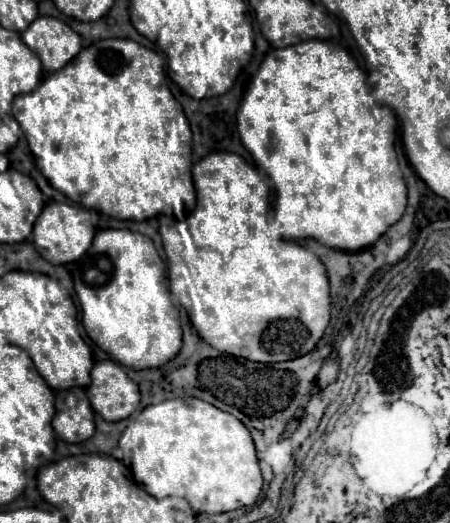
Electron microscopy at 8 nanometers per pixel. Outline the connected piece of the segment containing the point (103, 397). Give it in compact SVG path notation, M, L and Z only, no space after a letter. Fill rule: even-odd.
M111 359L94 363L87 395L105 421L127 419L139 405L139 387Z

